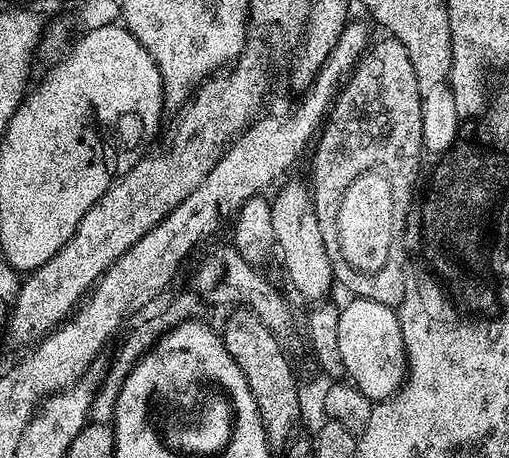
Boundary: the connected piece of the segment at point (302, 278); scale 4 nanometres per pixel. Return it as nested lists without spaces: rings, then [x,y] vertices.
[[[283,181],[277,187],[278,198],[286,202],[283,206],[273,207],[274,236],[277,249],[282,249],[282,262],[286,265],[286,274],[290,282],[306,298],[322,300],[327,297],[330,285],[335,285],[334,269],[328,252],[324,248],[324,236],[320,236],[320,224],[316,220],[314,203],[311,201],[312,190],[302,182]]]

